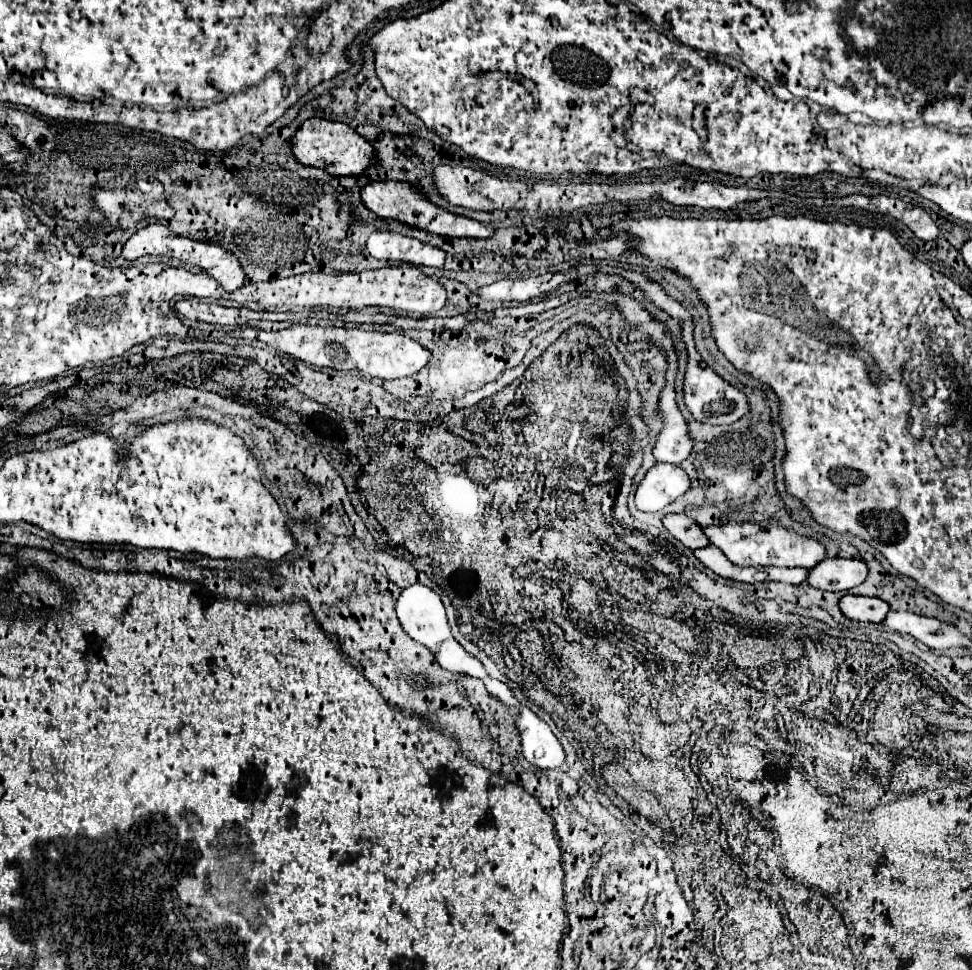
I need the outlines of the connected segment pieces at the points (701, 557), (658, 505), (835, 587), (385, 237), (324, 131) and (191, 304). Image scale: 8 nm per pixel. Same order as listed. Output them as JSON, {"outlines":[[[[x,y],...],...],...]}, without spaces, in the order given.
{"outlines":[[[[715,546],[693,550],[693,554],[707,570],[715,572],[721,578],[727,578],[727,580],[733,580],[733,582],[745,582],[745,584],[753,584],[755,582],[757,568],[739,568],[739,566],[731,564],[723,556],[723,552],[719,548],[715,548]]],[[[655,464],[641,478],[635,492],[635,506],[641,512],[661,512],[691,486],[689,476],[675,464]]],[[[825,558],[821,564],[809,570],[807,584],[819,590],[845,592],[859,586],[867,578],[867,566],[861,560],[847,558]]],[[[373,230],[367,240],[367,252],[377,260],[407,262],[417,268],[443,268],[445,262],[443,250],[389,230]]],[[[325,118],[305,120],[291,138],[291,150],[297,162],[325,170],[333,176],[349,176],[349,174],[361,176],[375,156],[373,146],[363,136],[359,136],[351,126]]],[[[185,298],[185,300],[177,302],[175,308],[177,308],[177,312],[181,312],[187,318],[197,320],[201,316],[201,320],[211,322],[211,306],[209,304],[201,304],[197,298]]]]}

